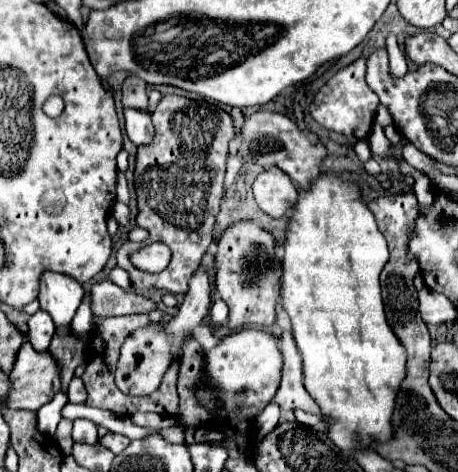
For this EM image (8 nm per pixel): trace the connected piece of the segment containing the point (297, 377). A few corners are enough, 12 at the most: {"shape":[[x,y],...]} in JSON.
{"shape":[[283,332],[283,380],[273,398],[283,410],[305,410],[329,418],[303,386],[301,354],[293,334]]}

